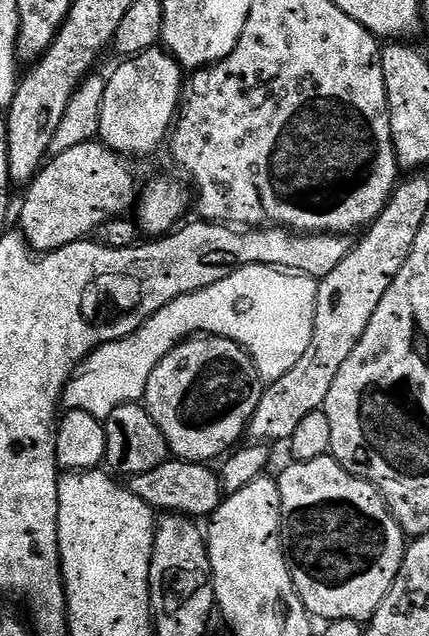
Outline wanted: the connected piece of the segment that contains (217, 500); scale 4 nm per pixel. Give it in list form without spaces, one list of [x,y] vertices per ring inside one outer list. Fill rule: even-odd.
[[[173,457],[147,473],[132,476],[127,486],[135,497],[158,512],[176,513],[201,521],[217,512],[223,498],[218,472],[211,468],[204,463],[189,463],[186,459]]]

